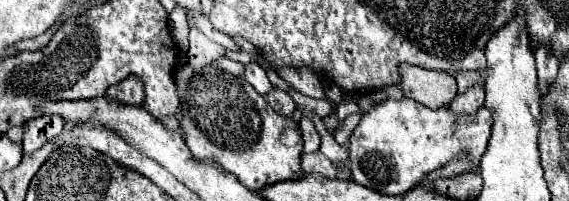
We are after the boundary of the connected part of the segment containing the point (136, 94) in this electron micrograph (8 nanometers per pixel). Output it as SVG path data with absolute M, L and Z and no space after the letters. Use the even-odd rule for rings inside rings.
M127 77L119 85L113 85L107 91L109 97L117 97L119 101L125 101L129 105L141 105L143 103L143 83L139 77Z

